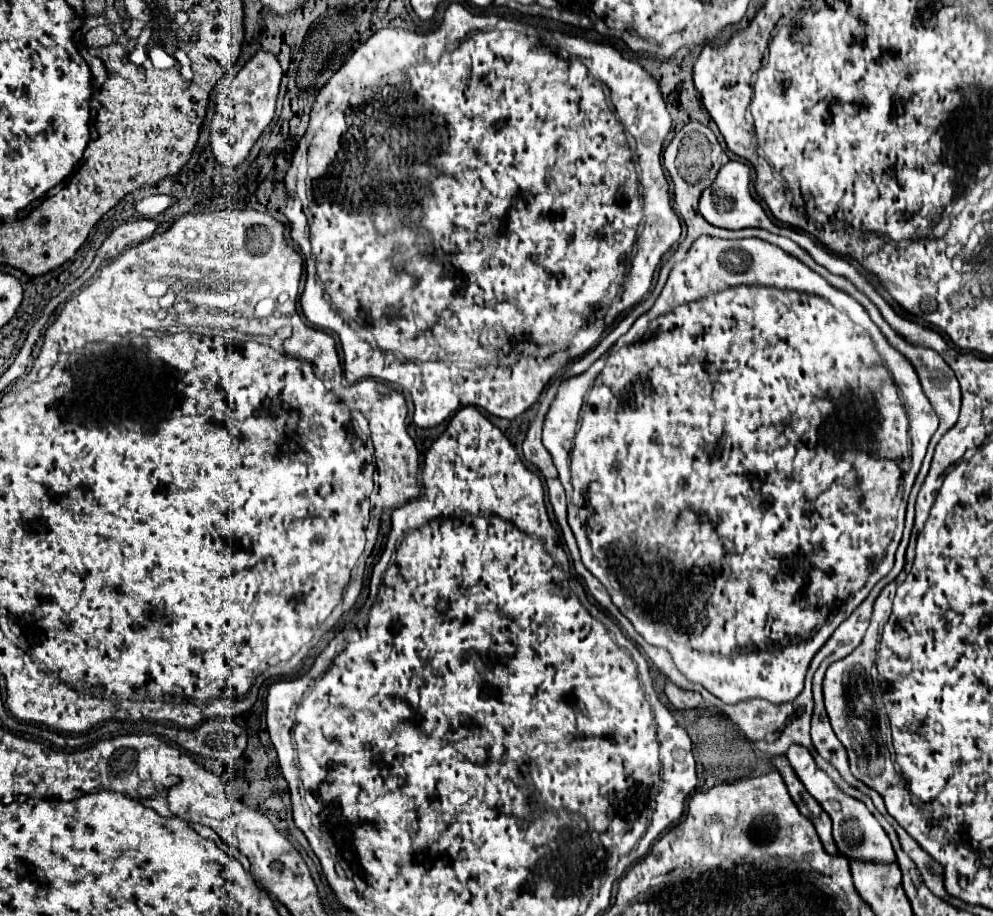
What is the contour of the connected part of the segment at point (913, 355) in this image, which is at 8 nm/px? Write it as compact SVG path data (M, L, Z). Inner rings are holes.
M822 272L822 276L824 276L826 280L830 280L830 284L834 284L836 288L842 288L842 290L850 292L850 296L854 296L854 298L866 308L866 312L870 312L870 318L878 324L878 328L880 328L882 334L890 340L890 344L892 344L896 350L900 350L900 352L912 362L912 366L916 368L916 374L920 376L920 382L922 382L922 388L924 388L924 394L928 396L928 400L932 402L932 406L934 406L934 410L938 412L938 418L940 418L940 428L936 430L936 434L934 434L934 438L930 440L930 446L928 446L928 452L932 454L934 448L936 448L936 444L938 444L938 440L940 440L940 438L956 424L956 420L958 420L958 412L960 412L960 384L958 384L954 372L950 370L950 366L942 360L942 356L940 356L936 350L910 344L910 342L906 342L902 336L898 336L898 334L894 332L894 328L882 318L882 314L880 314L880 310L876 308L876 304L874 304L864 292L858 292L858 288L856 288L848 278L836 276L836 274L832 274L832 272Z

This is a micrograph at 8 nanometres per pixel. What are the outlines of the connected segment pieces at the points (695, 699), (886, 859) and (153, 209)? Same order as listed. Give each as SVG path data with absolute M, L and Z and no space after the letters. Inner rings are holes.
M666 682L666 696L676 710L696 710L702 706L702 696L698 696L698 692L686 692L668 682Z
M794 744L786 752L786 758L790 760L796 776L806 786L806 790L810 792L810 796L816 798L818 804L832 818L832 824L834 824L834 842L836 842L840 854L844 854L850 860L870 862L870 864L894 864L896 862L890 838L884 832L884 828L878 824L878 820L868 812L868 808L862 802L854 800L852 796L848 796L840 788L836 788L832 784L832 780L814 764L814 758L812 758L812 754L806 748Z
M160 194L148 196L136 204L136 212L144 218L156 218L156 216L164 214L172 202L174 202L172 196L160 196Z

